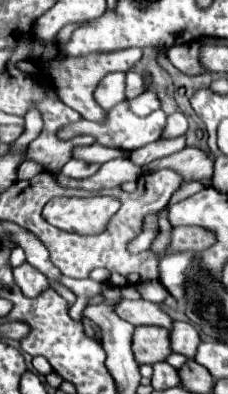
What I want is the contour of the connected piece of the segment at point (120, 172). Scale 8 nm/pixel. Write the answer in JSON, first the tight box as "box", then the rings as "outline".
{"box":[56,158,142,190],"outline":[[[116,158],[100,166],[98,174],[86,180],[66,178],[64,174],[56,176],[56,182],[64,188],[84,188],[84,190],[104,190],[104,188],[120,188],[126,182],[136,182],[142,174],[142,168],[132,164],[128,158]]]}

